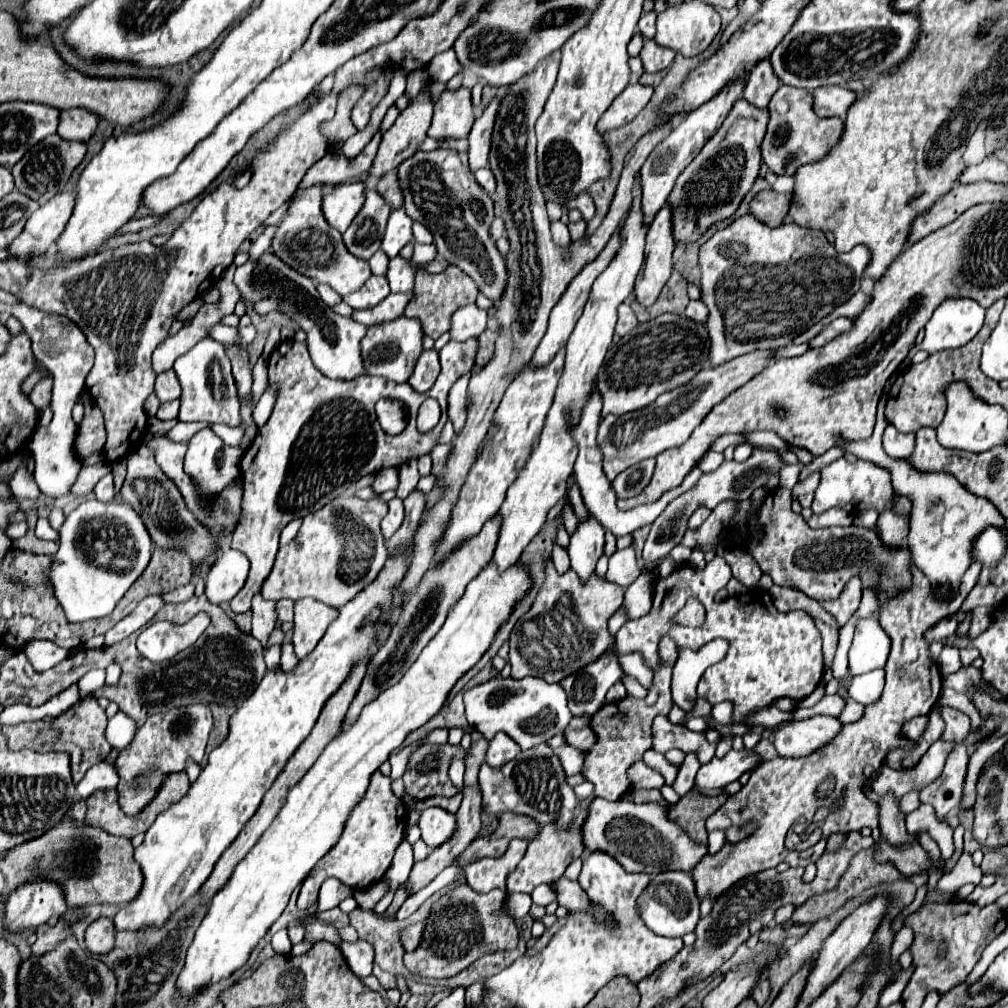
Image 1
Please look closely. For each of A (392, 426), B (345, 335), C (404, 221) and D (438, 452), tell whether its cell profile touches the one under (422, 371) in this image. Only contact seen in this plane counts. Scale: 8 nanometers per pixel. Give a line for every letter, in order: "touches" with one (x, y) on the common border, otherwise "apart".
A: apart
B: apart
C: apart
D: apart

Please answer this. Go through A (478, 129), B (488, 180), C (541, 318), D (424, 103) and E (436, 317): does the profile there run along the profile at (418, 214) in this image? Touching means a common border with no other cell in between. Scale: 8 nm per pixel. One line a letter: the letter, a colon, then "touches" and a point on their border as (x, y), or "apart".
A: touches (468, 163)
B: touches (481, 186)
C: touches (507, 280)
D: touches (406, 158)
E: touches (467, 275)

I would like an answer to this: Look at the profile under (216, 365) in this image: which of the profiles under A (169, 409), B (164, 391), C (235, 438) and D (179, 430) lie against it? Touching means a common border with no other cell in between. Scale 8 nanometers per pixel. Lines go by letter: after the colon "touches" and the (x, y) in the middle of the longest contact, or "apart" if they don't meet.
A: touches (179, 407)
B: touches (178, 381)
C: touches (225, 424)
D: touches (195, 421)

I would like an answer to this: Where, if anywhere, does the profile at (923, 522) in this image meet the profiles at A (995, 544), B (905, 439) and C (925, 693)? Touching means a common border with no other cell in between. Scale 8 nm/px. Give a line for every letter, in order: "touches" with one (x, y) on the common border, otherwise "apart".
A: touches (978, 535)
B: touches (884, 449)
C: touches (926, 578)

